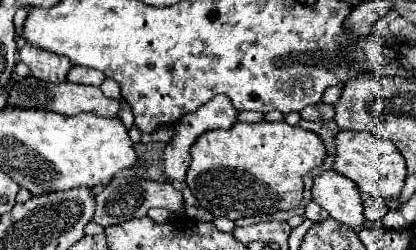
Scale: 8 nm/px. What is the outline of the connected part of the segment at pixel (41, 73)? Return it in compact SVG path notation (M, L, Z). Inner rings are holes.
M26 43L20 49L20 61L30 67L30 71L32 71L32 75L36 79L50 81L50 83L62 83L62 81L66 81L66 73L72 67L72 63L70 63L68 57L44 51L44 49L34 47L30 43Z

